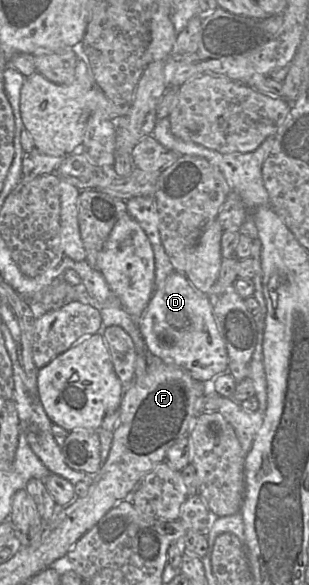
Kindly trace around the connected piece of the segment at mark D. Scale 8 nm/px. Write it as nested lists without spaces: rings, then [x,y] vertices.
[[[174,271],[163,285],[155,289],[143,316],[139,319],[139,329],[149,352],[186,370],[198,381],[212,382],[218,375],[228,372],[228,353],[218,330],[213,307],[207,295],[196,290],[183,273]]]

